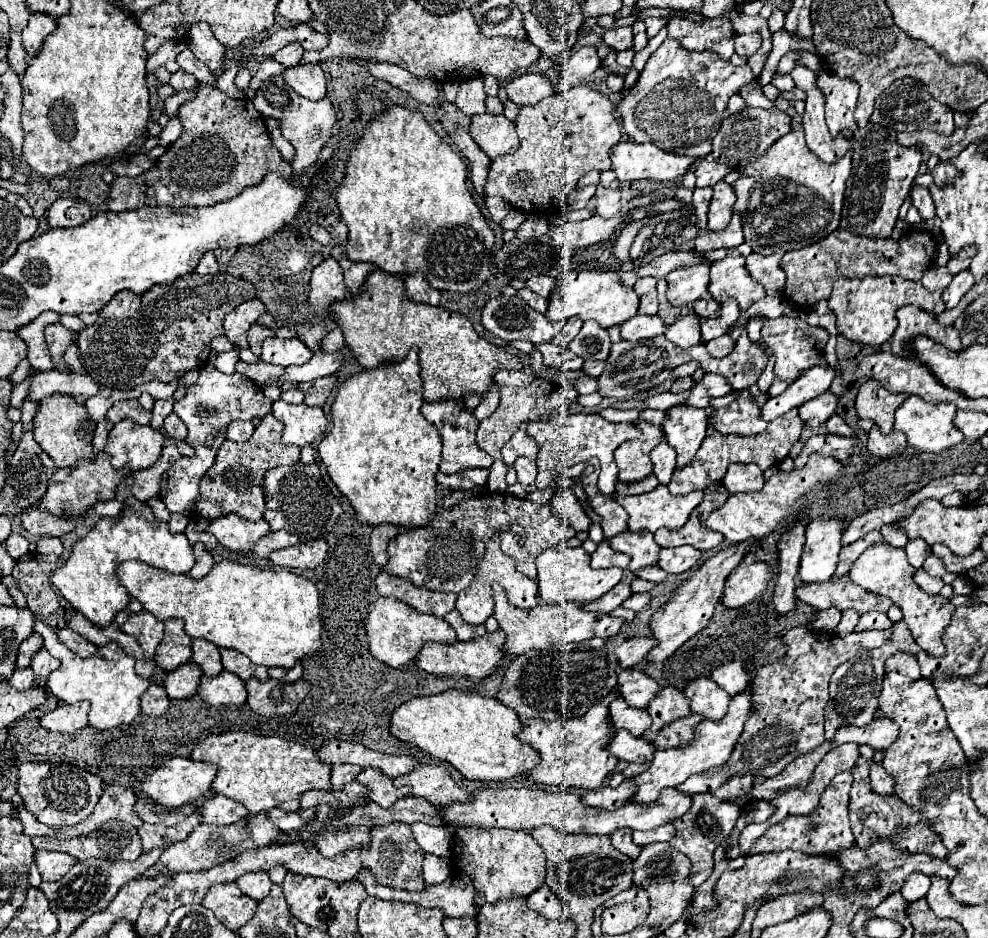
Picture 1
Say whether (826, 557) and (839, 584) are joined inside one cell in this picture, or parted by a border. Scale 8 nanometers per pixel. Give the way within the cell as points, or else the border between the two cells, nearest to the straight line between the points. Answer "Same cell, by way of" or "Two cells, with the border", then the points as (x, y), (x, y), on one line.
Two cells, with the border (797, 582), (811, 583), (826, 582), (831, 580), (833, 574), (835, 574), (835, 570), (838, 564), (838, 557), (842, 546)

